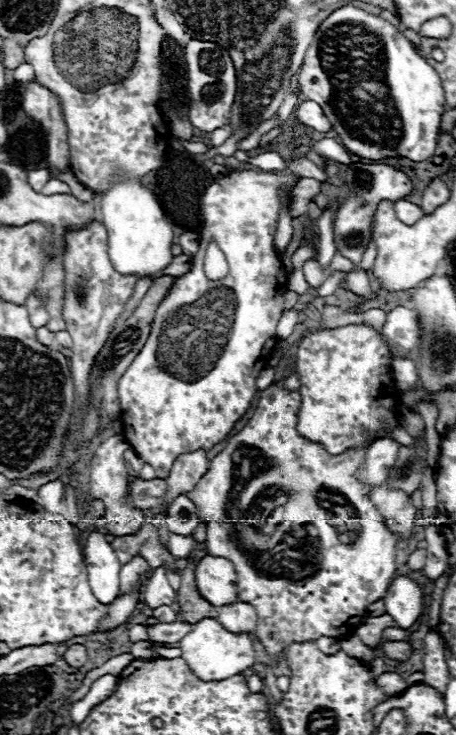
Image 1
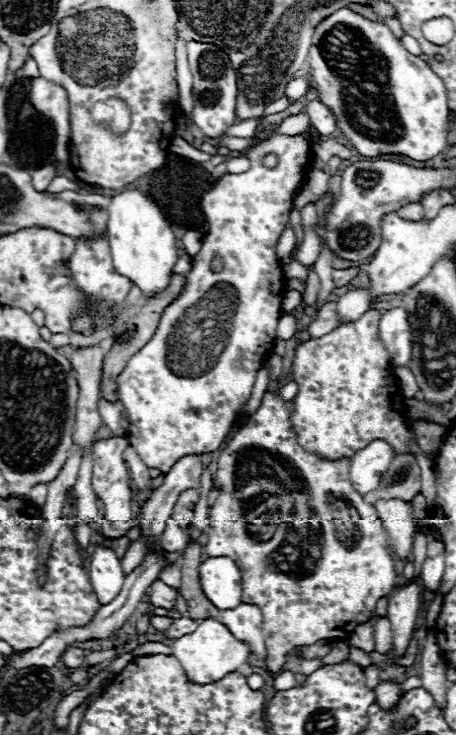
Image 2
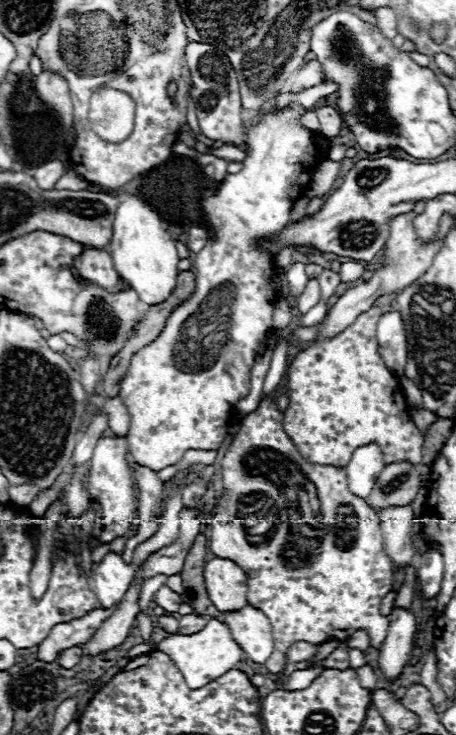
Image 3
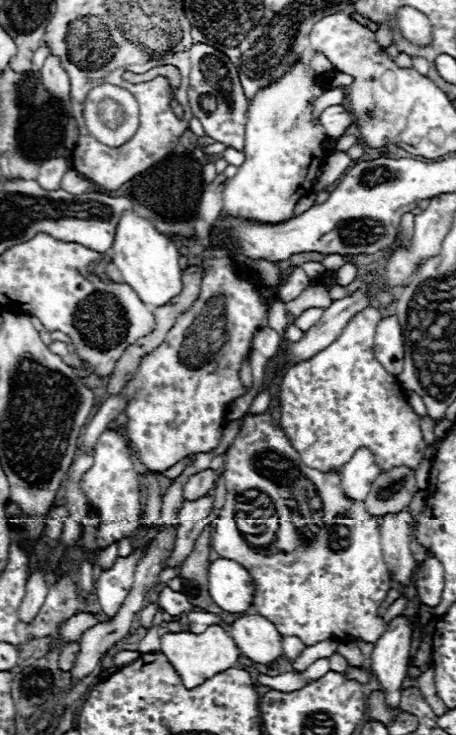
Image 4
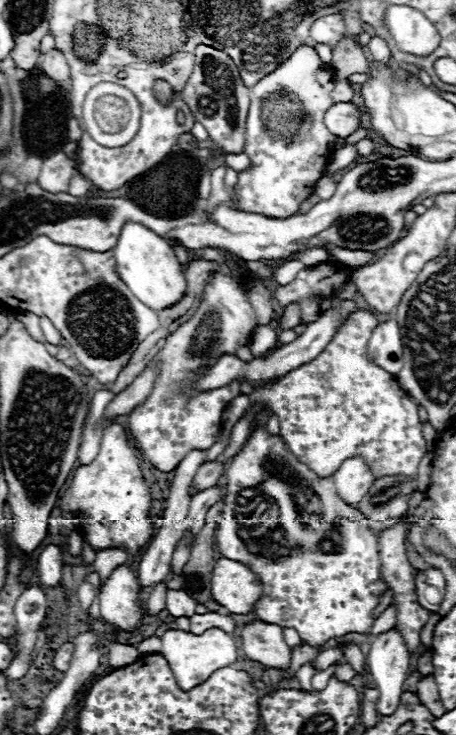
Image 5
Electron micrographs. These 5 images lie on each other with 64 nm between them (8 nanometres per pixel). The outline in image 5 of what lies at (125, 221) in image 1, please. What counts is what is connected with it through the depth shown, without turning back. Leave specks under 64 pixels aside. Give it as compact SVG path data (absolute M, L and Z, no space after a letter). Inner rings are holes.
M126 224L120 232L118 244L114 246L114 258L116 258L116 270L122 282L130 286L132 294L150 306L152 310L160 312L166 308L172 308L184 298L186 292L186 280L184 280L184 268L176 260L174 248L168 244L168 240L160 238L152 230L146 230L138 224Z

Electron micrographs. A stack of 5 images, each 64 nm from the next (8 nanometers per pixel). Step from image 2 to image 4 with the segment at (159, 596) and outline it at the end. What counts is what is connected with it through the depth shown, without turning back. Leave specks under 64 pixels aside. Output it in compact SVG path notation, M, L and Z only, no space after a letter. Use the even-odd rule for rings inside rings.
M162 588L160 592L160 606L164 612L168 612L170 616L180 616L180 614L188 614L194 610L194 606L188 602L186 594L182 592L174 592L170 588Z

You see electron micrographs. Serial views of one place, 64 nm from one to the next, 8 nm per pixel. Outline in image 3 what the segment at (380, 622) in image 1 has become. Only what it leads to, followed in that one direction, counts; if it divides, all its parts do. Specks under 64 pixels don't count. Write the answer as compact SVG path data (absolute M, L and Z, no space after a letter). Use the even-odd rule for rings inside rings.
M360 630L360 632L352 634L352 636L346 640L346 644L348 644L348 646L354 646L354 648L358 648L358 650L366 650L366 648L370 646L370 640L368 640L368 634Z

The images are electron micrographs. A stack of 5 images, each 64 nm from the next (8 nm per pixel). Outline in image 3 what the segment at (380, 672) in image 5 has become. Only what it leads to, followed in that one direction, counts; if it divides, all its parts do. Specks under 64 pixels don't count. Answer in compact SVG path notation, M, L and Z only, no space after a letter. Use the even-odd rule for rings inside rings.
M394 608L388 620L390 628L378 650L378 670L384 674L386 682L396 682L412 656L416 618L408 610Z

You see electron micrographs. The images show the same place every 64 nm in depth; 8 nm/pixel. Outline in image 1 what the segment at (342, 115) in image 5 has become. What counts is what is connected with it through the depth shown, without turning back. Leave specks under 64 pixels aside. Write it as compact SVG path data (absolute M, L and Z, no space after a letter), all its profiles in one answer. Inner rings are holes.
M306 100L300 104L300 108L296 110L296 120L312 130L318 130L318 132L332 130L332 124L324 116L324 110L314 100Z

